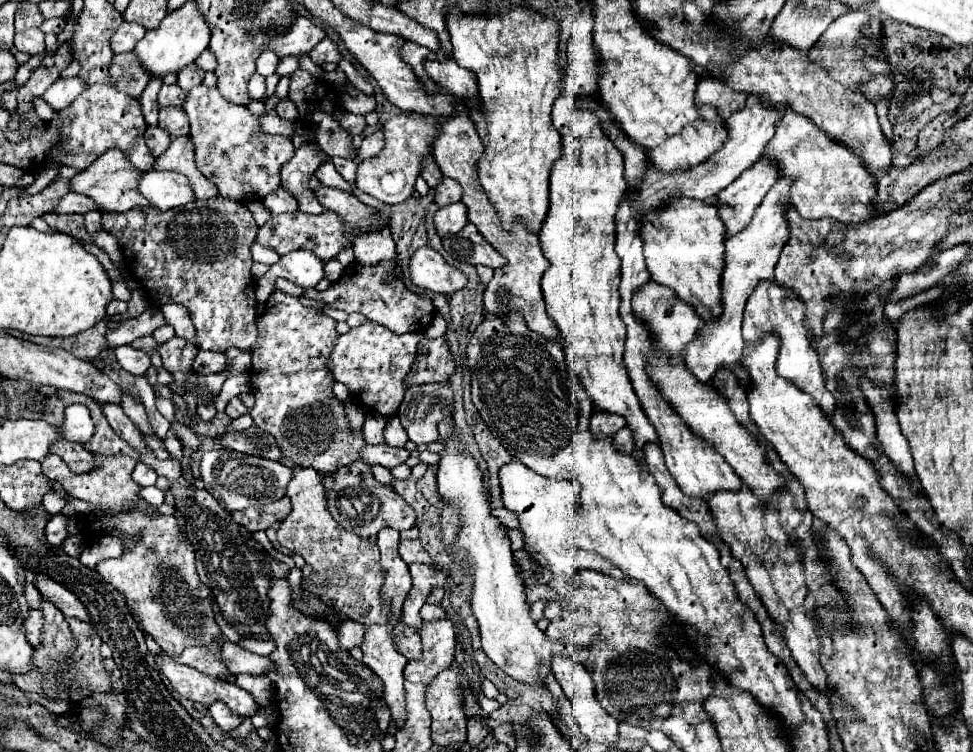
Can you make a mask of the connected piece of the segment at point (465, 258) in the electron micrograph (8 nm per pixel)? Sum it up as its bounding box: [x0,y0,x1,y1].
[442,224,506,270]

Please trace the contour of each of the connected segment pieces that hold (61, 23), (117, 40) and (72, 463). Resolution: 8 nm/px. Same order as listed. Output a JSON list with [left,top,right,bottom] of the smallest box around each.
[[40,18,66,34],[112,22,146,54],[50,442,98,474]]

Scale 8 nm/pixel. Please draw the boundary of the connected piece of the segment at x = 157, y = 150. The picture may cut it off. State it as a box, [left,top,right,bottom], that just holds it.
[144,126,172,156]

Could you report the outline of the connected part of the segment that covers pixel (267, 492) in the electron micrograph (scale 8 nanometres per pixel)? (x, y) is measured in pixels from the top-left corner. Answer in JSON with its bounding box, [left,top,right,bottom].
[200,448,292,510]

